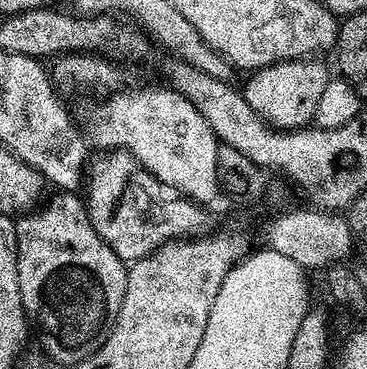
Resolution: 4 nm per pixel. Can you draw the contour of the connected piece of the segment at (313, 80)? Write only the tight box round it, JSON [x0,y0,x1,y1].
[243,58,331,130]

